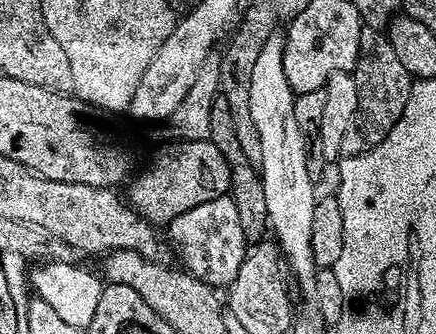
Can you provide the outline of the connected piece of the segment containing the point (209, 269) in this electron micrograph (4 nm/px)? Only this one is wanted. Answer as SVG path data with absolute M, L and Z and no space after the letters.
M218 196L200 202L195 208L180 214L171 224L173 242L185 261L184 269L200 282L208 282L214 288L231 287L247 257L245 226L241 223L242 207L237 207L232 200L229 196Z

